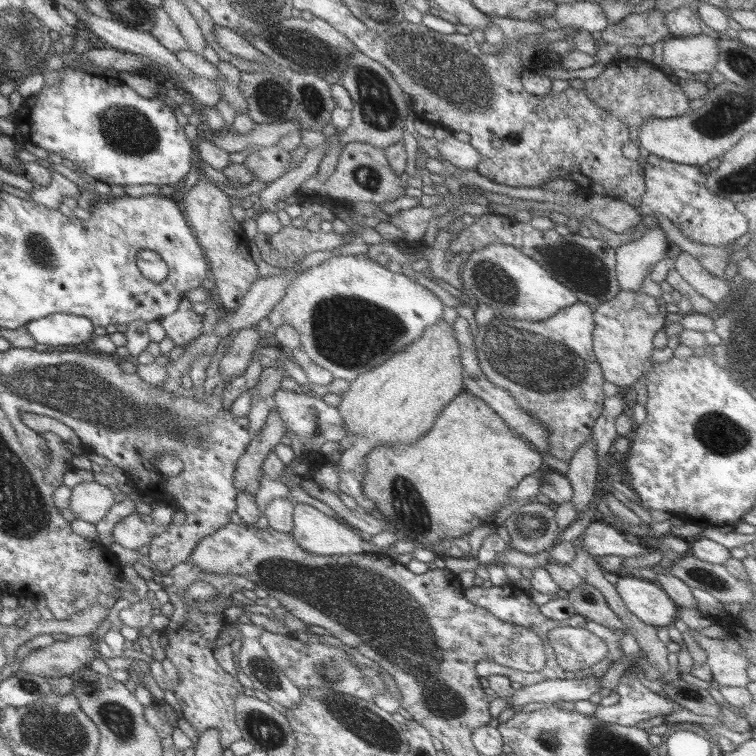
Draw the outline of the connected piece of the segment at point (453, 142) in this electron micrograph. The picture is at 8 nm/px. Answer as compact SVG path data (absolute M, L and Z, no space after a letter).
M452 135L440 144L435 144L438 151L438 158L447 160L458 169L472 171L477 170L480 162L478 151L469 143L460 142Z

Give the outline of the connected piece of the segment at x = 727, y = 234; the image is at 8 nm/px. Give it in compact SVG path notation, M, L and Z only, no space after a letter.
M649 155L642 172L646 191L636 210L644 216L665 216L679 229L679 232L691 242L714 247L726 247L734 244L749 229L748 219L736 205L727 198L712 194L704 188L705 168L669 162Z

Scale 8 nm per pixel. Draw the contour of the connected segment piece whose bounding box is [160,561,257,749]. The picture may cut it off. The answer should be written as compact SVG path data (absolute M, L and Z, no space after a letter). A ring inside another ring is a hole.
M189 561L173 566L168 575L172 577L172 586L167 586L164 590L174 606L174 611L168 619L168 626L160 633L168 638L165 656L180 674L180 683L174 684L173 693L181 705L182 717L196 730L198 736L206 730L218 730L222 748L230 748L234 741L241 738L240 728L236 725L234 701L243 693L243 686L236 676L220 668L214 657L214 650L220 632L228 625L224 612L232 605L229 601L230 595L232 596L233 592L254 591L257 587L240 576L204 573ZM199 581L208 582L216 591L216 598L188 608L182 602L182 597L186 595L190 585Z

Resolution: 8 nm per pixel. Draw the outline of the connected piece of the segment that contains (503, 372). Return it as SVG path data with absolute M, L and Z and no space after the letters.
M577 301L572 304L572 306L567 306L562 310L559 310L554 316L547 318L543 321L532 322L532 321L521 321L513 318L504 318L500 316L495 316L493 319L488 321L486 324L478 326L478 334L473 338L474 346L476 347L476 352L478 355L479 367L482 369L484 376L487 376L496 387L506 390L510 393L512 397L515 398L516 404L528 414L531 414L544 428L547 428L548 434L547 438L547 452L550 456L558 458L558 460L564 460L564 462L569 462L572 455L579 449L579 446L585 444L588 437L592 434L592 427L596 422L596 419L600 416L603 409L603 402L606 398L604 394L604 375L595 357L593 351L593 340L592 333L595 327L595 322L593 319L593 308L589 304L584 304L583 302Z

